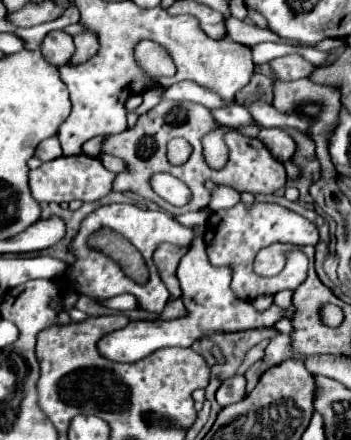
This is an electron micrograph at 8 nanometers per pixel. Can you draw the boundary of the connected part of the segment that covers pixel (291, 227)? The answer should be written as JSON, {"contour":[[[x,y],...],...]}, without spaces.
{"contour":[[[235,205],[233,209],[213,213],[207,221],[205,231],[205,245],[207,255],[213,265],[229,265],[233,269],[233,283],[231,289],[239,299],[253,301],[263,293],[277,293],[285,287],[297,289],[305,277],[289,277],[289,275],[275,275],[275,277],[259,277],[253,271],[253,259],[259,249],[271,243],[289,243],[289,245],[317,245],[319,233],[317,227],[307,221],[305,217],[281,207],[281,205],[253,205],[247,209],[245,205]]]}

